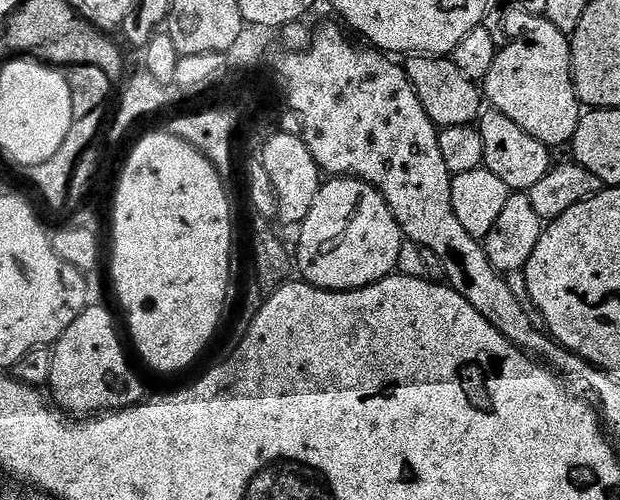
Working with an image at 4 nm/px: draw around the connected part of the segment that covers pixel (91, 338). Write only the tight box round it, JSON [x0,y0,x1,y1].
[48,307,143,413]

